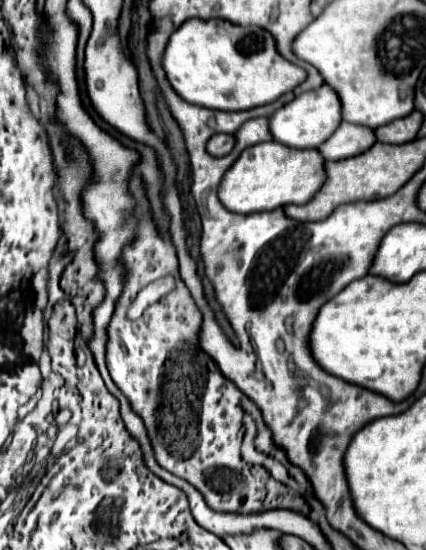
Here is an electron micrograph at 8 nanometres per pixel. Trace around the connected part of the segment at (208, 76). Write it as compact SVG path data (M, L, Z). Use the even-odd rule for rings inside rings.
M221 19L185 21L169 37L161 65L169 85L181 99L215 111L245 111L267 105L283 93L293 91L305 79L301 67L277 53L275 41L267 31L251 25L231 25Z

